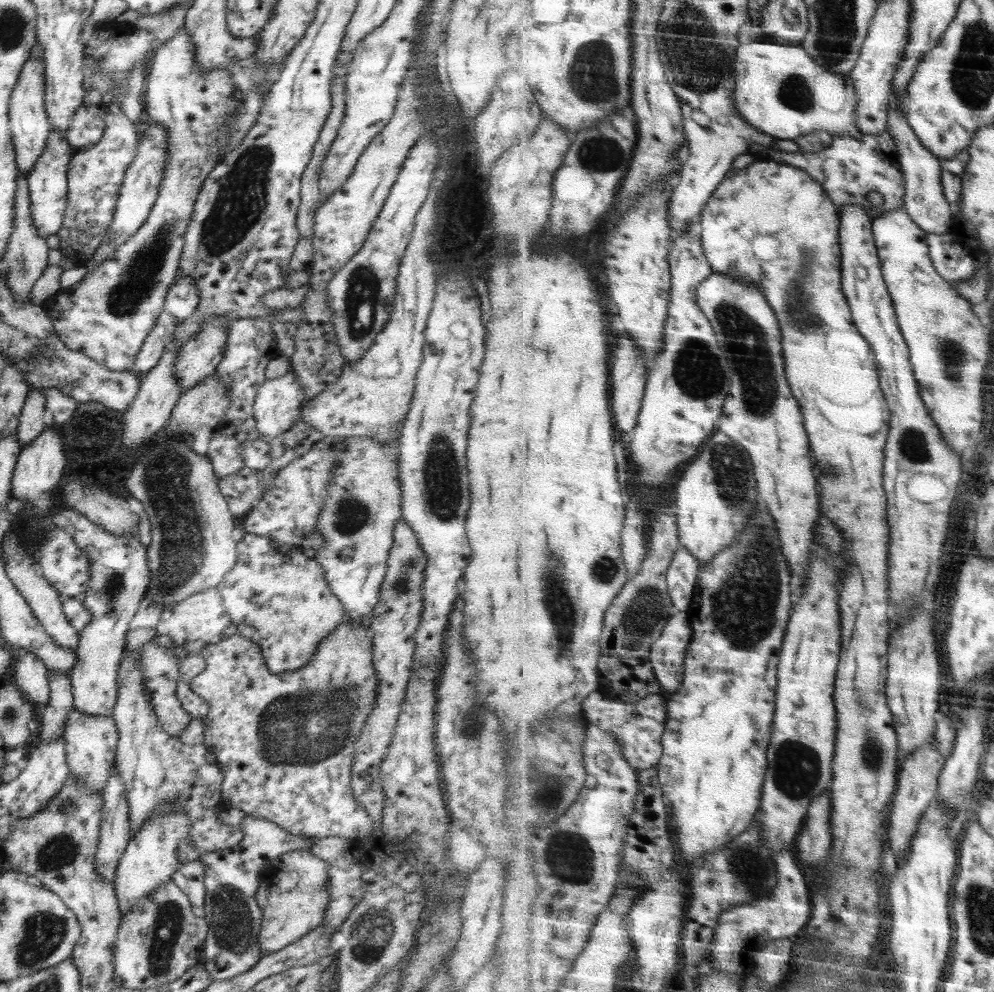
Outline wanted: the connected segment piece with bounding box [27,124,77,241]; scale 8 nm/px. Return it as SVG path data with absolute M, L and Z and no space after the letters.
M50 124L50 135L44 147L44 153L40 159L36 161L36 165L28 171L28 184L30 192L30 215L33 225L36 227L37 233L47 240L51 240L60 230L62 226L62 218L66 211L67 204L67 181L68 181L68 164L72 160L72 155L76 154L76 150L70 147L70 143L66 138L66 133L56 131Z

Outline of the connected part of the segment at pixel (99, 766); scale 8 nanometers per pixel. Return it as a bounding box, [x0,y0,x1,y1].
[63,708,118,796]

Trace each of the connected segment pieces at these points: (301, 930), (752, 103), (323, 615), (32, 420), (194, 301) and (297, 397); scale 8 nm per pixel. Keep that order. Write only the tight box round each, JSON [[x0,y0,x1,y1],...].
[[255,849,332,955],[736,39,860,139],[217,533,345,674],[15,390,46,448],[163,277,200,320],[253,370,303,436]]

